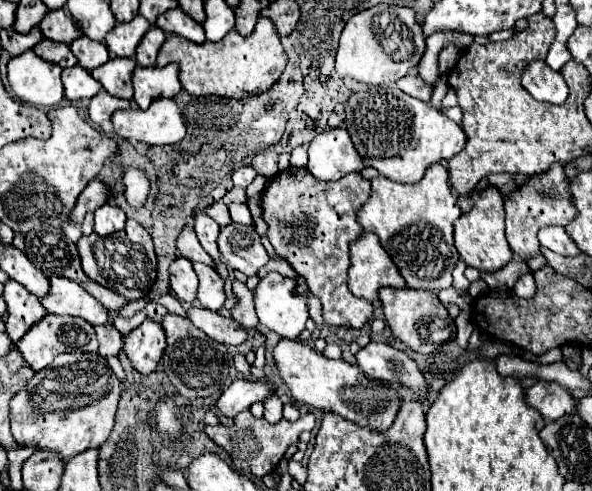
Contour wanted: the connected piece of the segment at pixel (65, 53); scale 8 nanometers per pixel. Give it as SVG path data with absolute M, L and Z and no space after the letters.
M50 39L40 41L32 51L34 51L38 57L42 57L44 61L50 61L50 63L60 65L62 69L64 69L64 67L74 67L74 65L78 63L68 45L56 43L56 41L50 41Z

